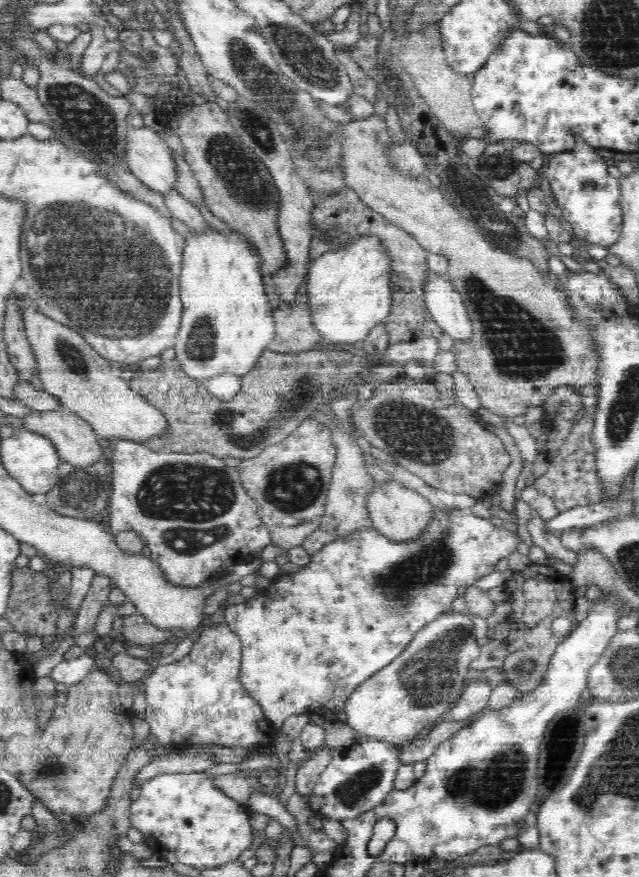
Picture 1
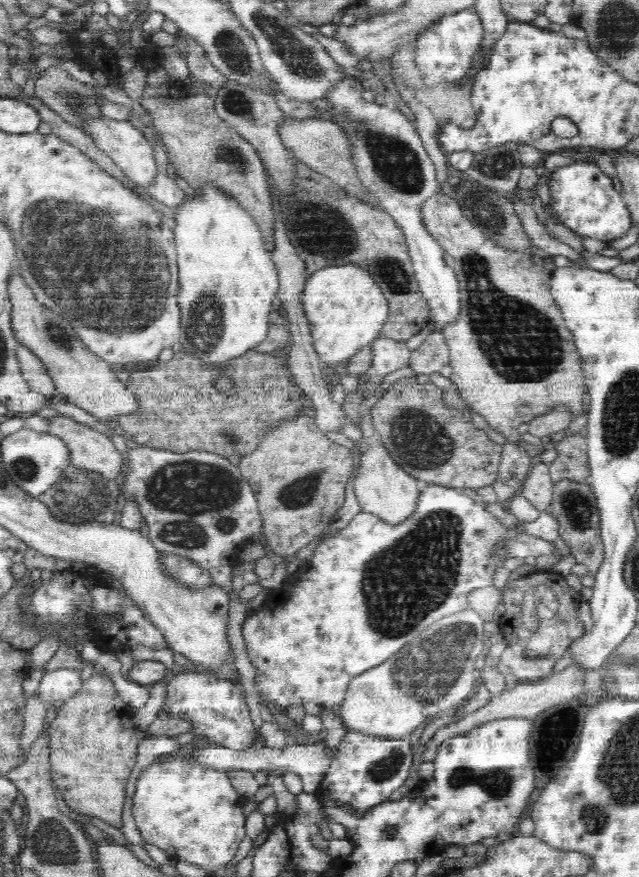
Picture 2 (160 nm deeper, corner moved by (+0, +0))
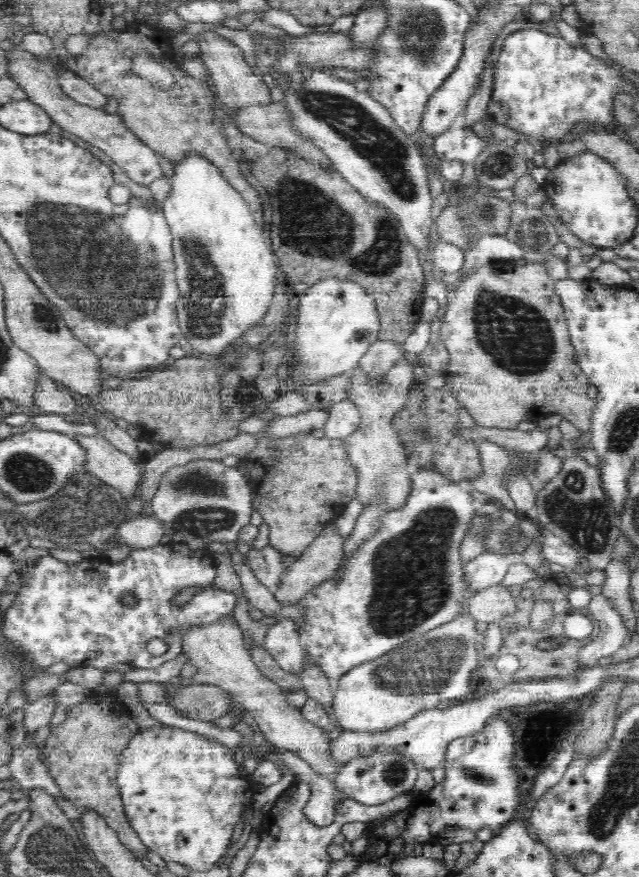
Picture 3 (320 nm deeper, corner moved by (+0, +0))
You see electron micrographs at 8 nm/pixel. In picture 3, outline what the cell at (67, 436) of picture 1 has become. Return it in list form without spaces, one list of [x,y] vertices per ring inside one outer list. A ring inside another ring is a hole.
[[[72,436],[86,450],[85,470],[115,488],[126,504],[136,496],[142,480],[142,463],[118,450],[102,436]]]

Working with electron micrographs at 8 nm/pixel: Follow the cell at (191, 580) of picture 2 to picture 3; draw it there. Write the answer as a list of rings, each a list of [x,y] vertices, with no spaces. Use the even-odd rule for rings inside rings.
[[[170,543],[153,546],[148,549],[136,549],[128,553],[125,560],[112,563],[102,557],[83,557],[80,562],[66,563],[46,555],[38,557],[23,576],[23,585],[17,590],[12,604],[3,616],[1,642],[22,649],[30,658],[30,663],[38,670],[47,669],[52,664],[70,664],[71,668],[112,669],[120,664],[128,664],[132,668],[158,668],[164,662],[182,654],[182,639],[179,631],[186,626],[206,626],[210,622],[218,622],[234,612],[238,604],[238,596],[233,590],[208,587],[202,589],[183,607],[173,605],[170,600],[184,588],[189,586],[212,586],[218,572],[211,553],[204,549],[190,549],[186,544]],[[124,593],[132,593],[136,597],[134,606],[122,606],[117,600]],[[173,629],[173,633],[166,632]],[[160,638],[167,644],[166,653],[153,656],[148,652],[148,642]]]

